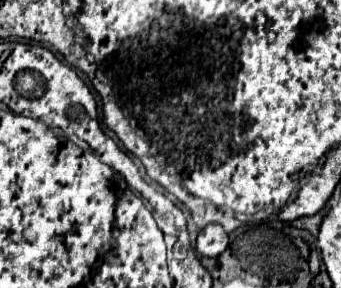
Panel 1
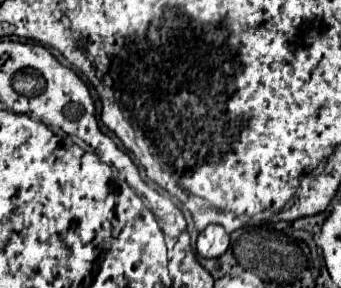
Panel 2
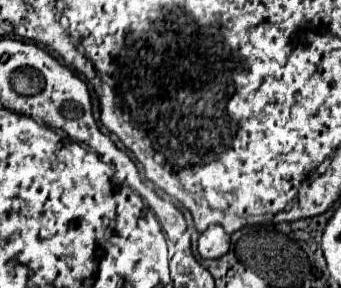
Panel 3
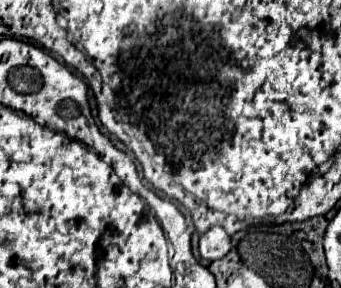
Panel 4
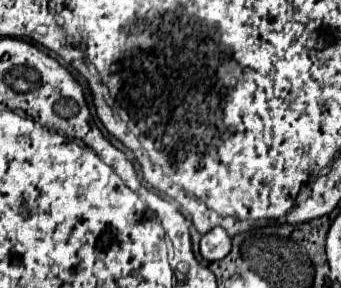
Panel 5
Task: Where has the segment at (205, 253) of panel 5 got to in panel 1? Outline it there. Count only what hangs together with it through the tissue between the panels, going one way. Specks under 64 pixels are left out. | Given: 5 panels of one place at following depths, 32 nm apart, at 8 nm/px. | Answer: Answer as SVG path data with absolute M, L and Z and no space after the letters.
M208 224L200 234L198 234L198 244L196 250L200 256L206 258L216 258L228 248L228 234L220 224Z

